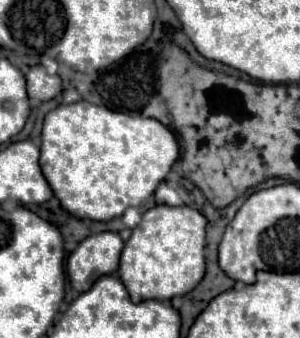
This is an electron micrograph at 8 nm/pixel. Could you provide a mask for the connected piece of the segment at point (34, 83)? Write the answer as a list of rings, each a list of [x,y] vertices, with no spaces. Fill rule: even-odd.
[[[33,66],[27,72],[27,94],[37,100],[51,100],[61,94],[61,78],[47,74],[43,66]]]

